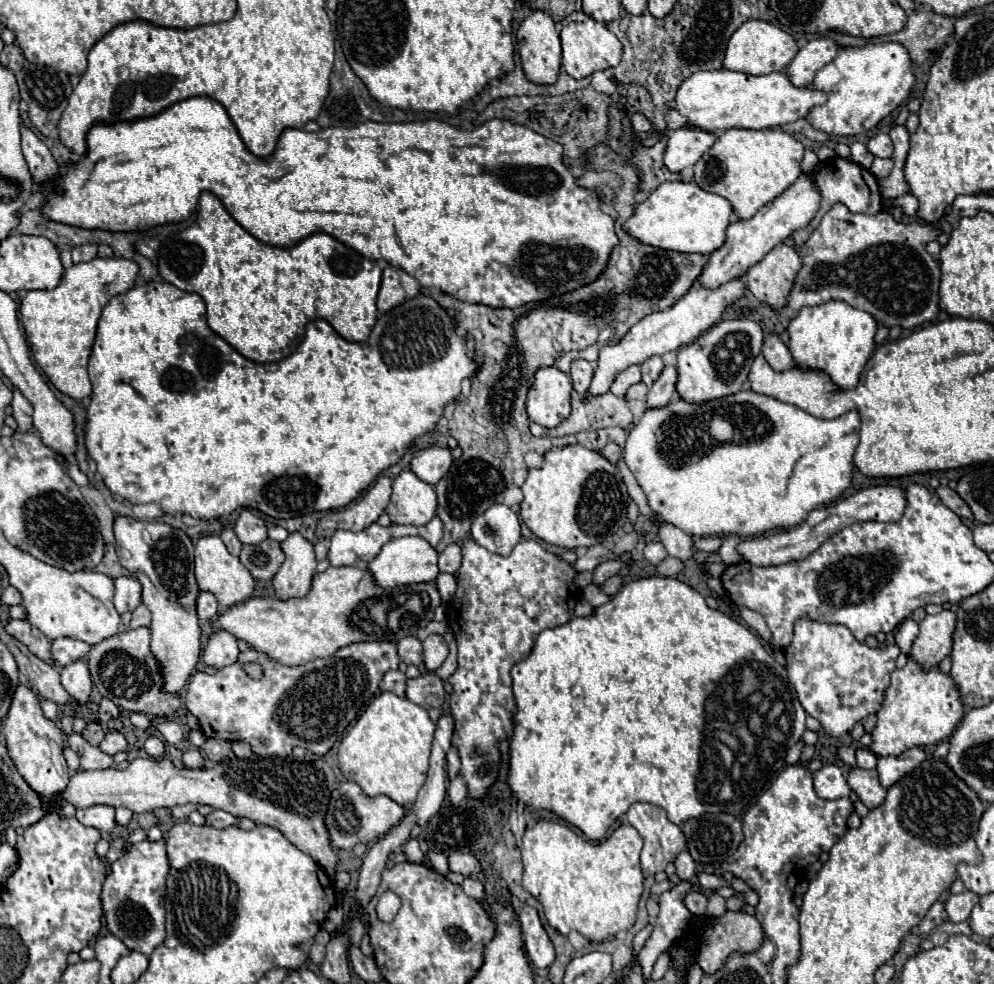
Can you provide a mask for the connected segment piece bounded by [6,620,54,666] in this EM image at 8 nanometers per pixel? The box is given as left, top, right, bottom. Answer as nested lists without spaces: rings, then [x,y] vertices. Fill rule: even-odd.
[[[10,620],[6,624],[6,632],[10,636],[14,636],[16,640],[20,640],[40,660],[54,666],[54,658],[50,656],[50,640],[42,632],[38,632],[38,628],[34,628],[30,622],[26,622],[26,620]]]

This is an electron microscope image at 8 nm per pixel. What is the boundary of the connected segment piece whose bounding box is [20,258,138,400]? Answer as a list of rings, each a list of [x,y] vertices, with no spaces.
[[[94,258],[90,262],[84,264],[74,264],[72,268],[64,270],[64,276],[60,280],[60,284],[54,290],[32,290],[24,296],[22,304],[20,304],[20,320],[26,332],[26,338],[30,342],[30,350],[32,356],[36,360],[36,364],[40,366],[40,370],[48,376],[48,380],[66,396],[74,398],[74,400],[82,400],[86,396],[90,396],[92,386],[90,386],[90,378],[88,378],[88,358],[90,358],[90,350],[94,344],[94,336],[96,336],[96,324],[100,318],[102,308],[106,306],[106,302],[118,294],[126,294],[136,280],[138,274],[138,264],[132,260],[124,260],[124,258]]]

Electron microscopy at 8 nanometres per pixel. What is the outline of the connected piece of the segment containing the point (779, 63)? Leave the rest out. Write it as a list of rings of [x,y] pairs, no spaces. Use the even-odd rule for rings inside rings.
[[[748,20],[728,40],[724,68],[752,74],[752,76],[762,76],[762,74],[784,70],[790,64],[790,60],[796,56],[796,52],[798,52],[798,48],[790,34],[786,34],[778,26],[764,22],[764,20]]]

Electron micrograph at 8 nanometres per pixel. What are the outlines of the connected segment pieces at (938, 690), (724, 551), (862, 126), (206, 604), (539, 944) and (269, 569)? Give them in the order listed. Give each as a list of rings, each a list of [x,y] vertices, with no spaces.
[[[908,660],[902,670],[894,670],[890,676],[890,686],[886,688],[882,708],[876,712],[876,726],[872,730],[870,752],[876,756],[900,756],[914,746],[932,746],[946,740],[964,716],[964,706],[960,702],[958,688],[954,680],[942,674],[938,668],[924,672],[916,662]]]
[[[728,536],[728,538],[724,538],[724,544],[722,544],[722,548],[718,550],[718,554],[726,560],[726,564],[734,564],[734,562],[740,562],[742,558],[740,558],[740,554],[736,552],[736,546],[742,542],[742,538],[740,536]]]
[[[868,44],[862,48],[842,48],[838,56],[816,72],[812,88],[826,92],[826,104],[814,106],[808,114],[812,128],[830,136],[854,136],[868,132],[892,110],[896,110],[914,86],[912,62],[902,44]]]
[[[200,592],[196,606],[198,606],[198,618],[202,622],[208,622],[218,614],[218,602],[210,592]]]
[[[522,906],[518,912],[522,936],[524,936],[524,946],[528,952],[528,958],[536,968],[548,968],[554,962],[554,948],[544,932],[538,912],[532,906]]]
[[[266,538],[260,544],[242,546],[240,562],[250,570],[256,580],[272,580],[284,562],[284,552],[278,542]]]

